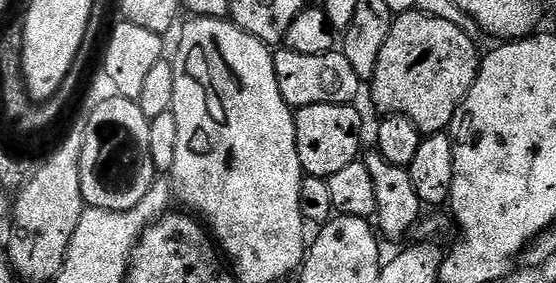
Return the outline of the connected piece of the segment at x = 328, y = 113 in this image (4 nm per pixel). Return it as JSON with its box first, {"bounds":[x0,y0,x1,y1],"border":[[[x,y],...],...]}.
{"bounds":[295,103,363,179],"border":[[[338,103],[337,105],[309,105],[295,111],[295,144],[297,157],[303,166],[304,176],[328,179],[333,173],[345,169],[345,165],[360,158],[359,146],[363,143],[363,119],[358,106]]]}

